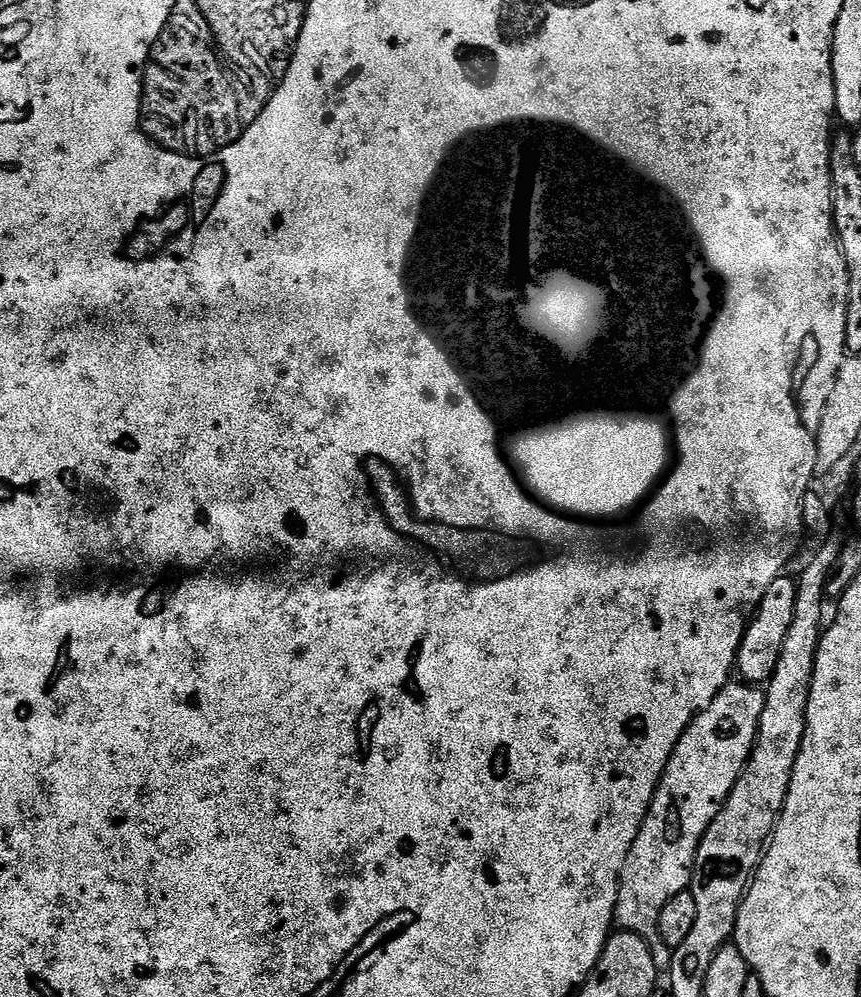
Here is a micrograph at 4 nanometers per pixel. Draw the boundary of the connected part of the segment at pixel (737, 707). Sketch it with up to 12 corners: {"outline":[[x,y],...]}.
{"outline":[[729,682],[682,734],[620,871],[614,920],[658,914],[752,753],[764,692]]}

